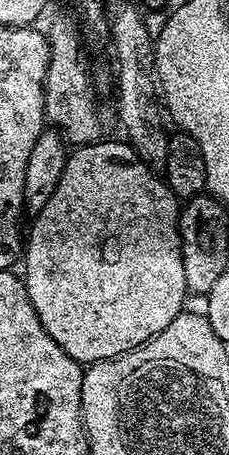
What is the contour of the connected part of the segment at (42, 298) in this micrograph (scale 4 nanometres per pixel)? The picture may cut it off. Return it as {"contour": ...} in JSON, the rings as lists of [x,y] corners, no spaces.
{"contour":[[[95,141],[85,145],[78,145],[73,148],[66,156],[66,164],[64,165],[64,173],[60,173],[60,185],[56,185],[56,193],[52,193],[52,197],[48,197],[48,205],[44,205],[44,209],[40,209],[40,213],[33,216],[30,227],[30,235],[28,231],[28,238],[24,243],[24,263],[26,259],[26,275],[24,274],[24,282],[26,285],[26,292],[32,301],[32,305],[36,309],[36,317],[40,317],[40,325],[44,325],[44,329],[48,333],[48,337],[52,337],[52,341],[56,341],[56,345],[60,345],[60,349],[64,349],[64,353],[68,353],[68,357],[72,357],[77,363],[89,365],[92,363],[99,363],[105,359],[114,359],[118,355],[126,355],[129,351],[134,351],[137,347],[147,343],[152,337],[156,337],[164,329],[168,329],[168,325],[172,325],[172,321],[177,315],[182,314],[184,304],[182,302],[188,299],[188,292],[186,290],[186,282],[184,281],[184,257],[182,256],[182,238],[180,237],[180,229],[178,228],[178,217],[180,214],[180,200],[177,195],[171,191],[167,185],[165,178],[155,168],[151,167],[149,163],[139,157],[134,152],[133,147],[129,142],[121,141],[122,143],[106,143],[107,141]]]}

